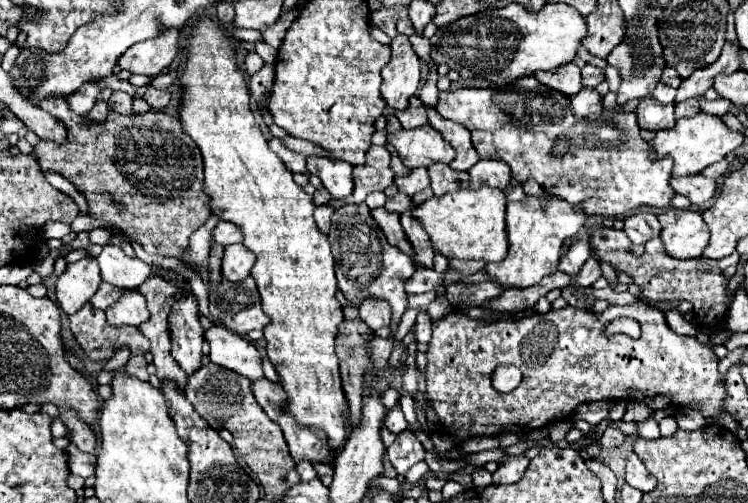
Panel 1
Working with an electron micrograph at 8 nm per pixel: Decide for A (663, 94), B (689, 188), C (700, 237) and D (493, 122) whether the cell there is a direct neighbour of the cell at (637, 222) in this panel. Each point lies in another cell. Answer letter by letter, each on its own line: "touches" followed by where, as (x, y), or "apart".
A: apart
B: apart
C: touches (660, 224)
D: touches (630, 213)

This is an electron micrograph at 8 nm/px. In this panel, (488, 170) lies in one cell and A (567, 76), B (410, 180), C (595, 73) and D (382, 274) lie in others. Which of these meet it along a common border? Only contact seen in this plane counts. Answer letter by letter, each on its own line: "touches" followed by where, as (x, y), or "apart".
A: apart
B: apart
C: apart
D: apart

